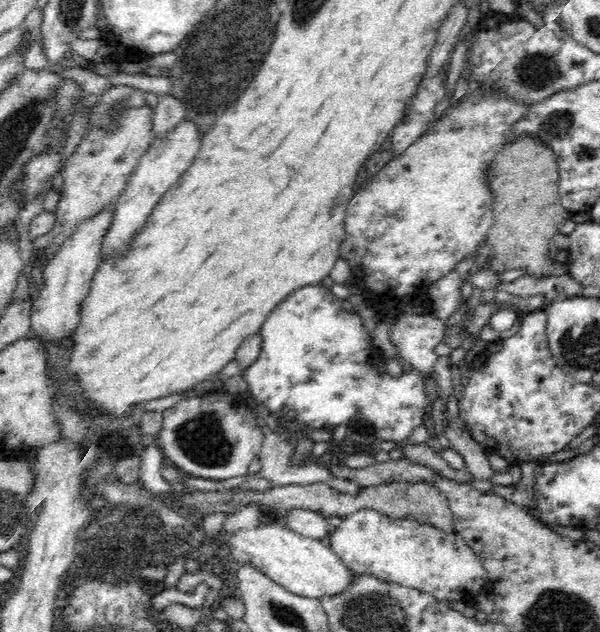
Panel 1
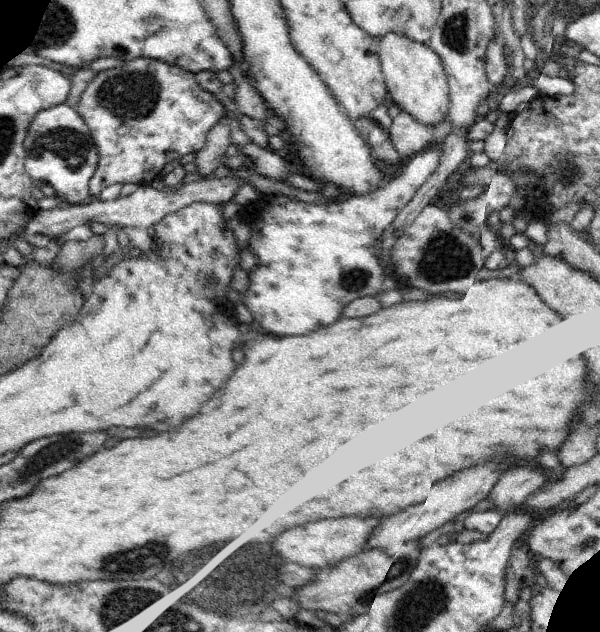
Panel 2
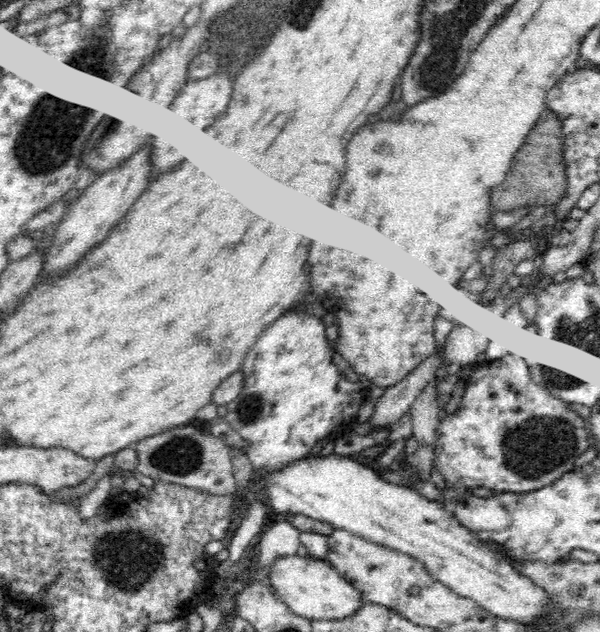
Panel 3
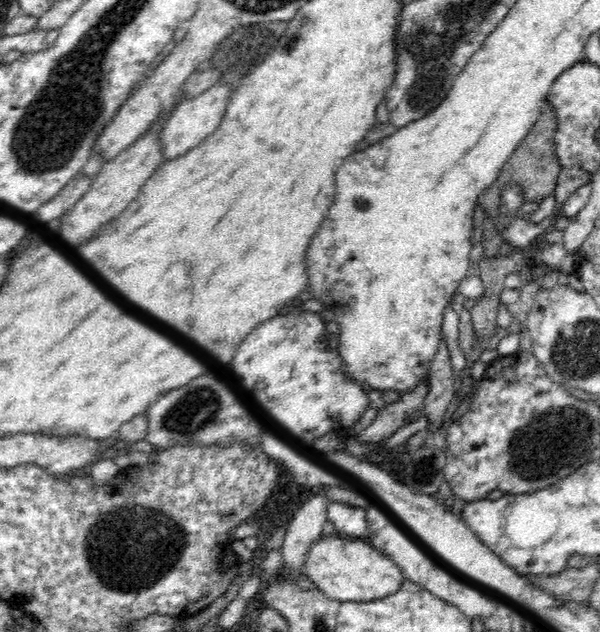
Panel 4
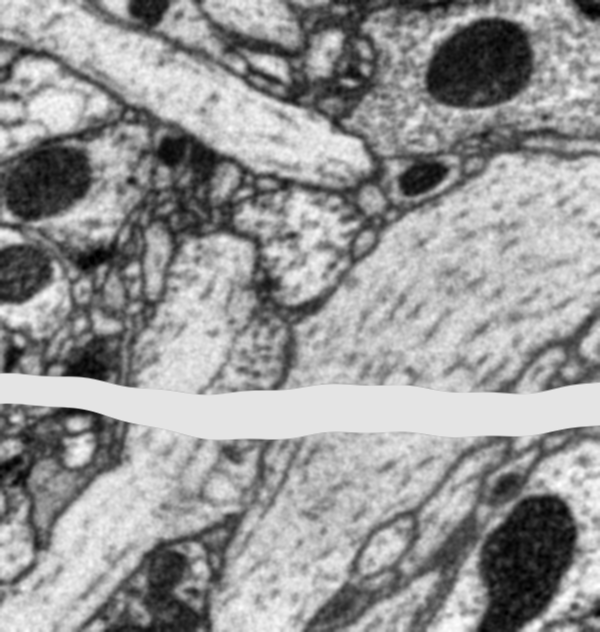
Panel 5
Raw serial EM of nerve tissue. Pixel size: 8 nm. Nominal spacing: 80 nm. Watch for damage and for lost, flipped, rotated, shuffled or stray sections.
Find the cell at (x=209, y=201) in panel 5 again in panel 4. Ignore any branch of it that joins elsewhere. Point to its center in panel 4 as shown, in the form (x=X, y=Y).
(x=395, y=416)

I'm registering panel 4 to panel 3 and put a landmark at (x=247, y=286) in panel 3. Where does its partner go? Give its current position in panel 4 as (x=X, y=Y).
(x=244, y=282)

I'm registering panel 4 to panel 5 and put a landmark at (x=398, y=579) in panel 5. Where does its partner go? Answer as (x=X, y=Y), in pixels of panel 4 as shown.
(x=198, y=75)

